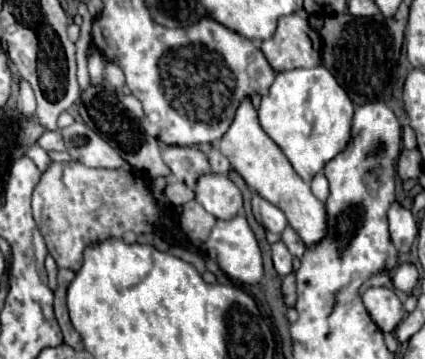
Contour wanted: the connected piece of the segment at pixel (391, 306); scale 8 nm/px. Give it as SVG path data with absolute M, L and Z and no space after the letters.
M387 286L367 288L363 292L361 300L363 300L363 306L369 312L371 320L383 332L391 332L403 320L403 304L397 298L397 294Z

